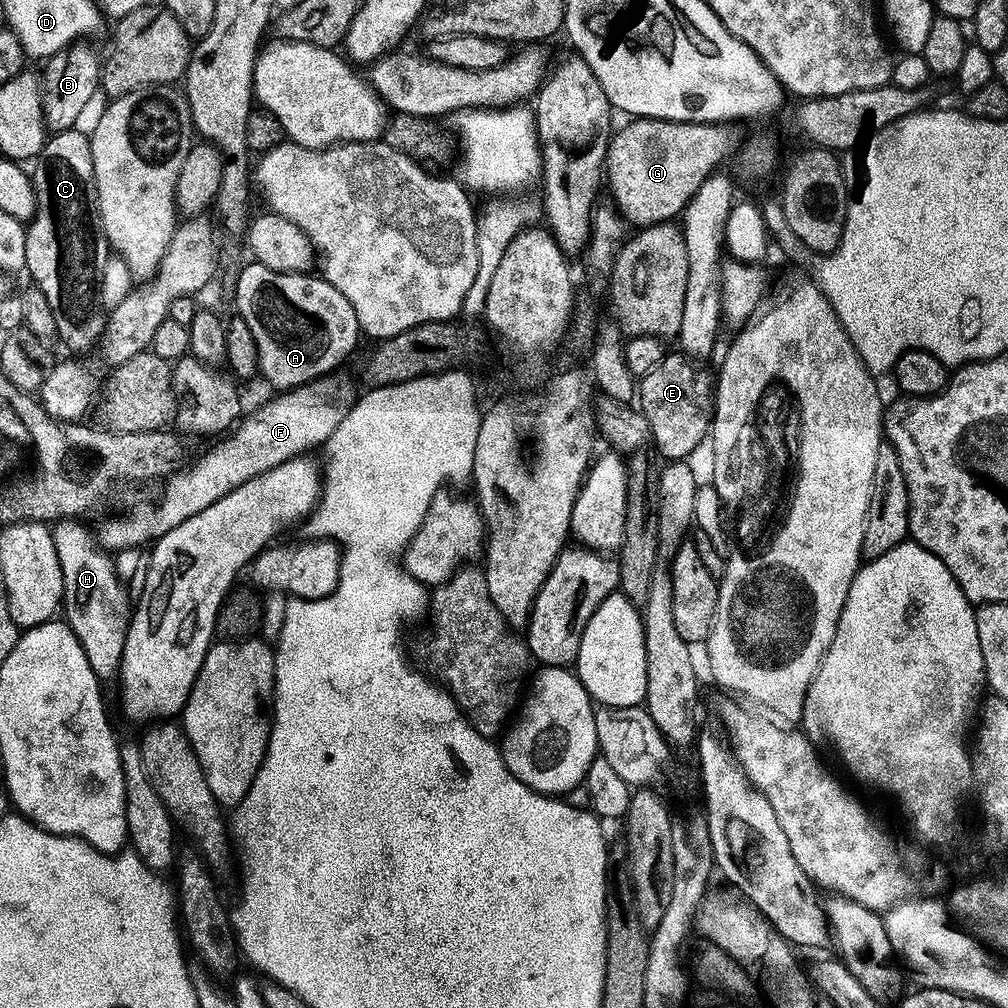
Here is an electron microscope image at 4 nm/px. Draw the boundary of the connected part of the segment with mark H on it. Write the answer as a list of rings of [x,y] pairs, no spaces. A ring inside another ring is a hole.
[[[78,520],[59,521],[53,527],[53,542],[61,571],[63,572],[63,594],[62,594],[62,614],[75,636],[78,637],[80,645],[86,650],[87,661],[90,662],[91,669],[101,680],[112,679],[119,673],[121,656],[124,653],[125,638],[128,633],[128,626],[131,620],[132,604],[124,590],[125,585],[115,572],[113,557],[100,548],[93,536],[93,533],[82,526]]]

